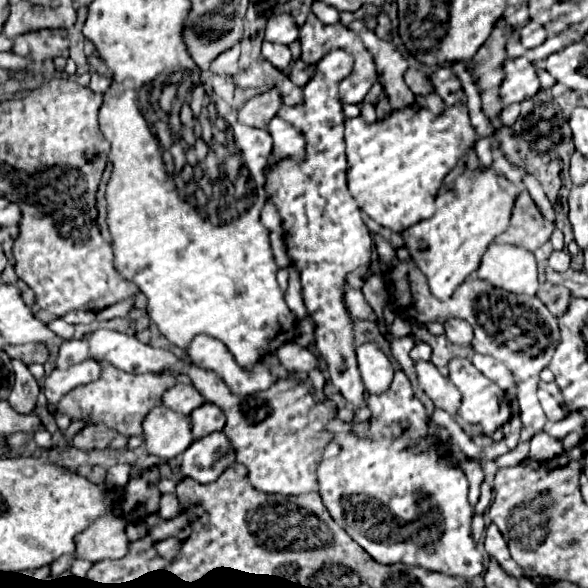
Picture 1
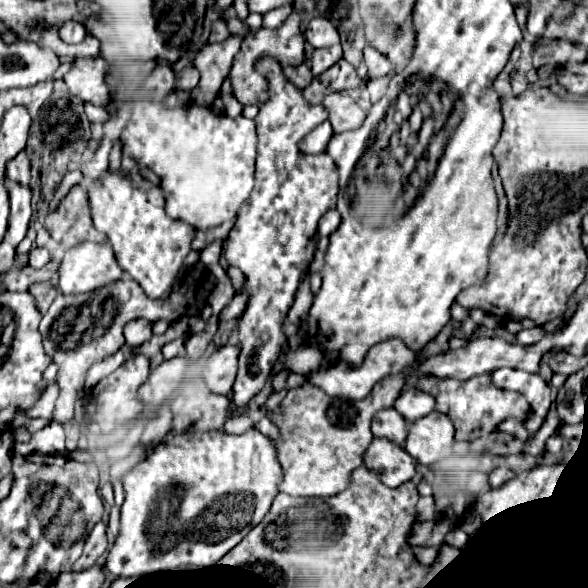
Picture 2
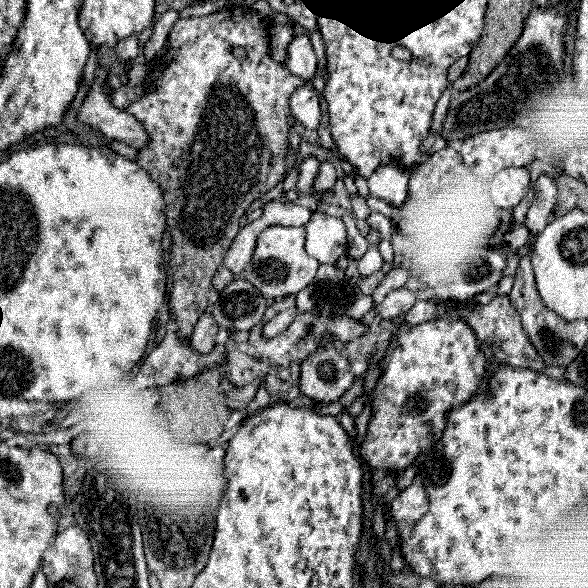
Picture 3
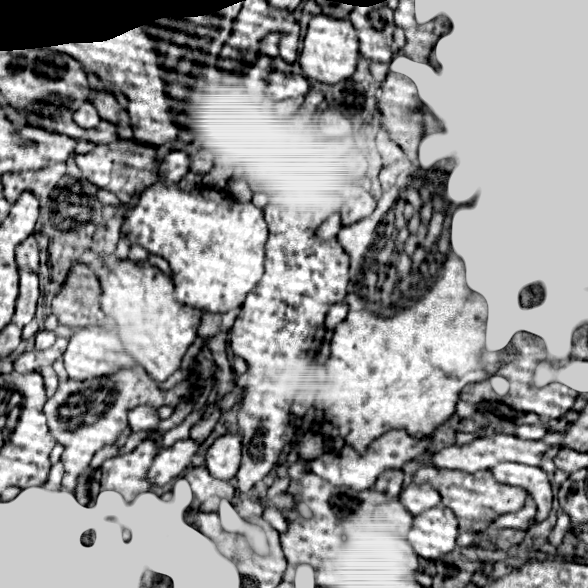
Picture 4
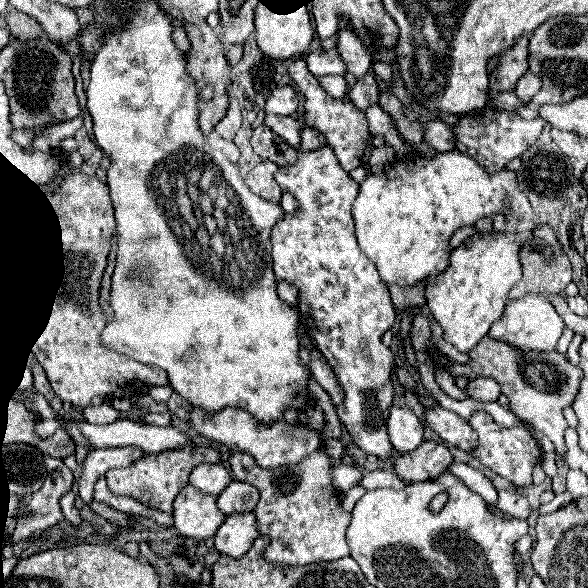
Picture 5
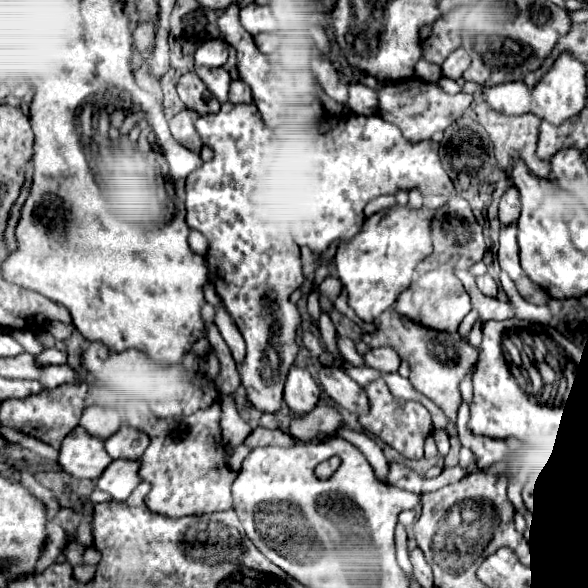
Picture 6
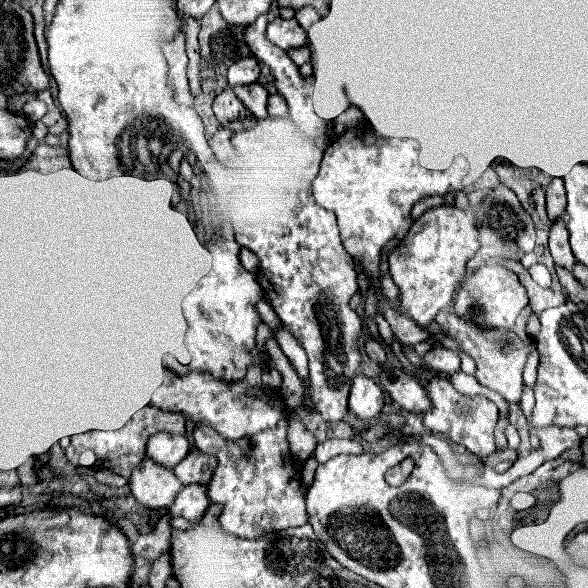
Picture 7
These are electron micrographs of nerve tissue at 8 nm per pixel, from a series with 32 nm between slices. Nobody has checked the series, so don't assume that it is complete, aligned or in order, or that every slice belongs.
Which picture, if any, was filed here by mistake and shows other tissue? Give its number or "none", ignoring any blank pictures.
3

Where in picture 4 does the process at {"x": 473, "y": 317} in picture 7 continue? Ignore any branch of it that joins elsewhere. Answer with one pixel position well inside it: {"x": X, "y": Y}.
{"x": 93, "y": 353}

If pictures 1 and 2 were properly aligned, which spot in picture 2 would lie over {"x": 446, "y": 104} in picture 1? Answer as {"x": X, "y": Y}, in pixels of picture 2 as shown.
{"x": 155, "y": 103}

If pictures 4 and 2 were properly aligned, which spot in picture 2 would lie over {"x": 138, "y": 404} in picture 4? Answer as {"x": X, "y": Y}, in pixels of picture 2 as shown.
{"x": 133, "y": 319}

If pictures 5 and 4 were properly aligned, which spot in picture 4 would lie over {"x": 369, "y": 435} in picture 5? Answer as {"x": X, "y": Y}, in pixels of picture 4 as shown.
{"x": 260, "y": 461}

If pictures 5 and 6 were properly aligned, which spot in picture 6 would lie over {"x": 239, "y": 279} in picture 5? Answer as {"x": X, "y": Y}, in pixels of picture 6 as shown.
{"x": 152, "y": 224}

